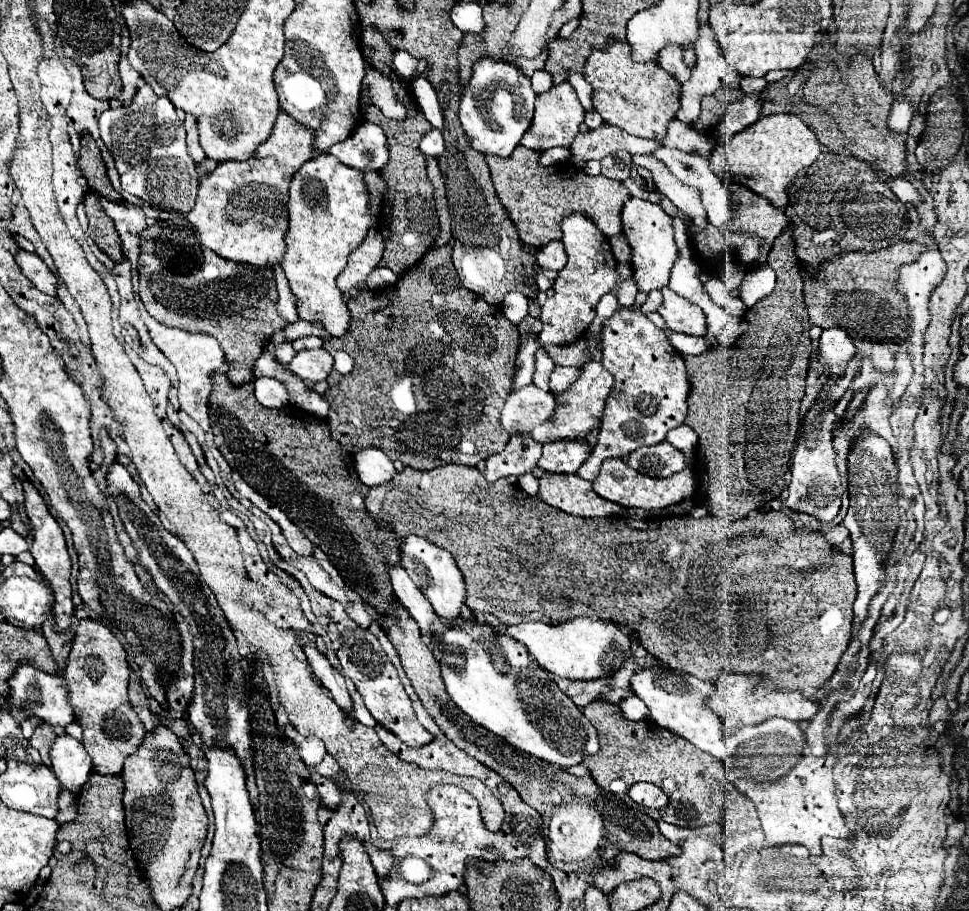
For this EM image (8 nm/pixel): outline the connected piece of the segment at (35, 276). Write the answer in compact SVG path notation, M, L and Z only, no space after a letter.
M19 249L15 261L21 267L21 271L25 273L25 277L35 283L35 287L39 287L41 291L45 291L47 295L55 295L57 279L55 279L53 271L43 263L43 259L39 255L29 253L25 249Z

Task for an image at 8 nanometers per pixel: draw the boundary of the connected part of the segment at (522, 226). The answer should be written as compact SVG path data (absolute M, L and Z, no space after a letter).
M517 145L513 155L509 155L507 159L493 155L487 157L495 191L501 203L509 209L523 245L543 247L551 239L561 239L561 219L571 211L581 211L595 219L597 227L607 237L621 233L621 207L629 197L629 191L621 181L607 179L603 175L589 177L581 167L573 167L573 163L569 161L557 163L553 167L543 167L537 163L537 159L539 153L523 145Z

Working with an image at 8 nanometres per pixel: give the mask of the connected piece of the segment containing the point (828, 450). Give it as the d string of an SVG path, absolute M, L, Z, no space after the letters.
M815 401L815 405L809 409L805 423L801 427L801 435L797 439L795 451L793 451L793 463L791 463L791 483L789 483L789 497L783 499L783 505L797 513L807 513L827 527L831 527L839 507L841 507L841 495L843 487L839 481L839 471L835 467L835 453L831 447L833 439L833 413L835 405L821 405Z

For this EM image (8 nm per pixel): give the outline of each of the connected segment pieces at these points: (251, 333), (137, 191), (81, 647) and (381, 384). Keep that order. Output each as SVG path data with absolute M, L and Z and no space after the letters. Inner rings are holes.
M179 215L169 221L159 221L141 233L139 297L149 315L165 327L185 329L189 333L207 333L219 339L231 383L251 383L255 379L253 365L257 357L263 353L271 335L285 327L285 321L275 309L277 291L273 271L221 259L211 249L207 251L201 243L193 241L187 219ZM205 265L215 265L219 275L209 281L203 279L203 275L193 275Z
M143 85L125 111L107 109L101 113L99 129L105 147L115 159L123 191L147 201L155 209L175 213L191 211L199 189L199 177L195 161L187 151L183 121L167 97L155 95L149 85Z
M79 621L63 677L69 683L75 721L83 727L83 745L93 759L93 771L119 775L127 755L137 751L145 737L145 727L127 699L129 663L117 637L99 621Z
M445 243L441 247L433 247L431 251L427 251L427 255L423 257L423 261L417 265L417 269L413 269L409 273L409 277L403 277L397 285L389 287L389 289L381 289L381 291L363 291L355 297L351 297L347 301L349 307L349 315L351 315L351 325L347 329L345 335L341 337L331 337L325 341L325 349L329 353L337 353L337 351L345 351L351 355L351 359L355 361L355 367L351 373L341 375L337 371L331 371L327 381L329 381L329 389L325 391L327 401L331 403L329 415L327 415L327 425L331 429L333 439L337 439L341 445L349 445L355 449L365 449L365 447L381 447L393 461L401 461L403 465L409 465L413 469L435 469L439 465L447 465L447 463L461 463L461 465L479 465L481 461L485 461L487 457L501 453L509 441L509 433L501 431L501 423L499 423L499 415L501 415L501 407L511 391L511 383L513 383L513 375L515 375L515 359L517 359L517 349L519 349L519 331L513 323L509 323L509 319L505 319L501 305L491 305L487 303L481 295L475 295L473 291L469 291L467 287L461 285L457 271L451 263L451 245ZM401 379L411 379L413 385L413 397L415 397L415 409L407 411L405 405L399 403L399 399L393 401L393 389Z

